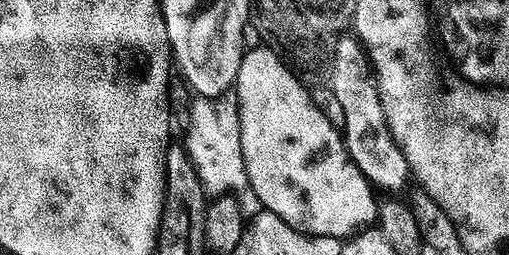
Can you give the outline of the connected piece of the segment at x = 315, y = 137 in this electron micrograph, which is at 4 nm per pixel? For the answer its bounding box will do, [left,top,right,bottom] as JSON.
[236,49,379,239]

